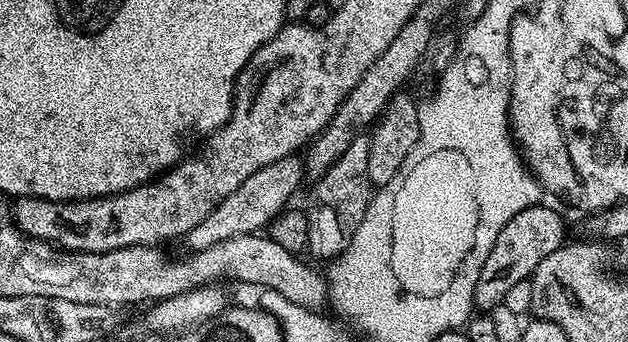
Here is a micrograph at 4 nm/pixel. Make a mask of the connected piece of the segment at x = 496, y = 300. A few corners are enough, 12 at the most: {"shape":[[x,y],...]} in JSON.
{"shape":[[541,202],[518,210],[478,274],[477,309],[498,307],[546,254],[564,220]]}

